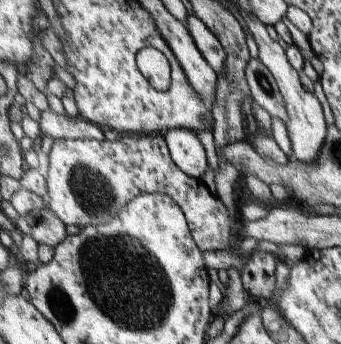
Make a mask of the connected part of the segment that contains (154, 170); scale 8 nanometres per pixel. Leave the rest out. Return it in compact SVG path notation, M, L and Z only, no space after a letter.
M122 134L118 141L106 139L55 140L47 169L48 207L66 225L88 227L111 221L139 193L161 193L181 209L200 253L227 250L231 239L229 213L201 179L186 175L172 161L160 135Z

